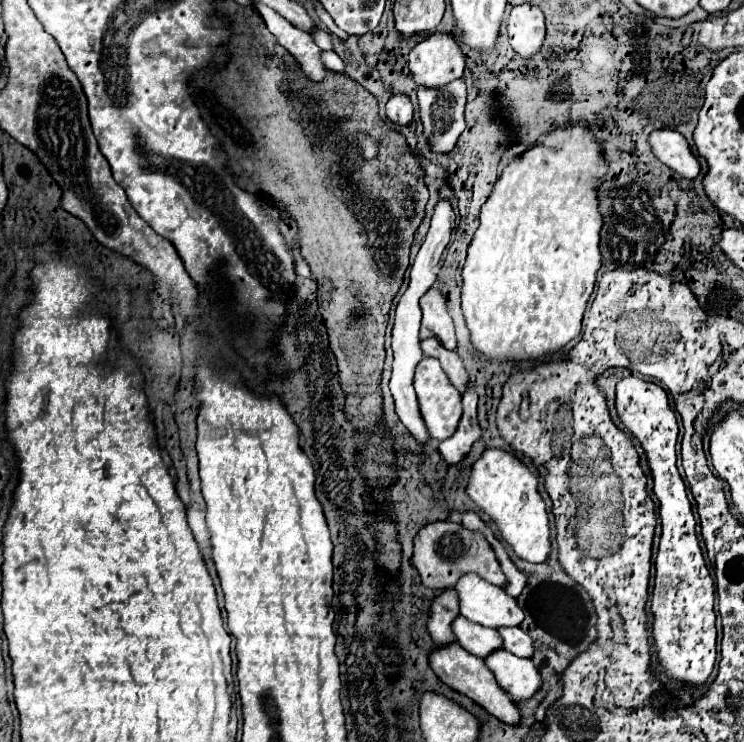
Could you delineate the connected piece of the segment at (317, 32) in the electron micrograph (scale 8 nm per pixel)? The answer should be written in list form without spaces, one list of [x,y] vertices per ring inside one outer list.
[[[314,28],[312,32],[312,38],[314,38],[314,42],[322,48],[322,50],[332,50],[332,42],[330,42],[330,34],[326,32],[326,30],[322,30],[322,28]]]

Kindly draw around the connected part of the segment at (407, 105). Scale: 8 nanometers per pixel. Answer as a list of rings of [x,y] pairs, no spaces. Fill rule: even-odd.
[[[396,94],[386,104],[386,116],[396,126],[410,126],[412,124],[412,102],[404,94]]]

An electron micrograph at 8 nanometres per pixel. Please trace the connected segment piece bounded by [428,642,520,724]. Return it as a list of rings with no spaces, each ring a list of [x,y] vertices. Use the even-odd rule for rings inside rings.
[[[458,642],[452,644],[444,644],[444,646],[436,646],[430,652],[430,668],[434,670],[434,674],[448,684],[450,688],[454,688],[460,694],[466,694],[468,698],[472,698],[474,702],[478,702],[482,708],[486,708],[492,716],[500,718],[502,722],[508,724],[518,724],[520,722],[520,712],[516,708],[516,704],[510,700],[510,696],[498,686],[494,674],[484,666],[484,660],[480,660],[478,656],[472,656],[470,652],[466,652],[464,648],[460,648]]]

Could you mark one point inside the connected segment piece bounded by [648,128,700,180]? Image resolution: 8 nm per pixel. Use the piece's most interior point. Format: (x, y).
(669, 146)

